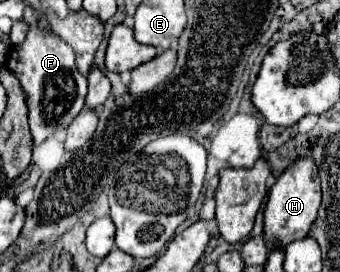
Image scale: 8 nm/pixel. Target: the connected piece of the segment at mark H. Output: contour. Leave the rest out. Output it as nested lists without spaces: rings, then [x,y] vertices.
[[[298,159],[270,187],[268,203],[264,209],[264,241],[270,241],[268,251],[284,249],[288,243],[304,239],[316,219],[318,207],[320,207],[318,169],[312,159]]]

